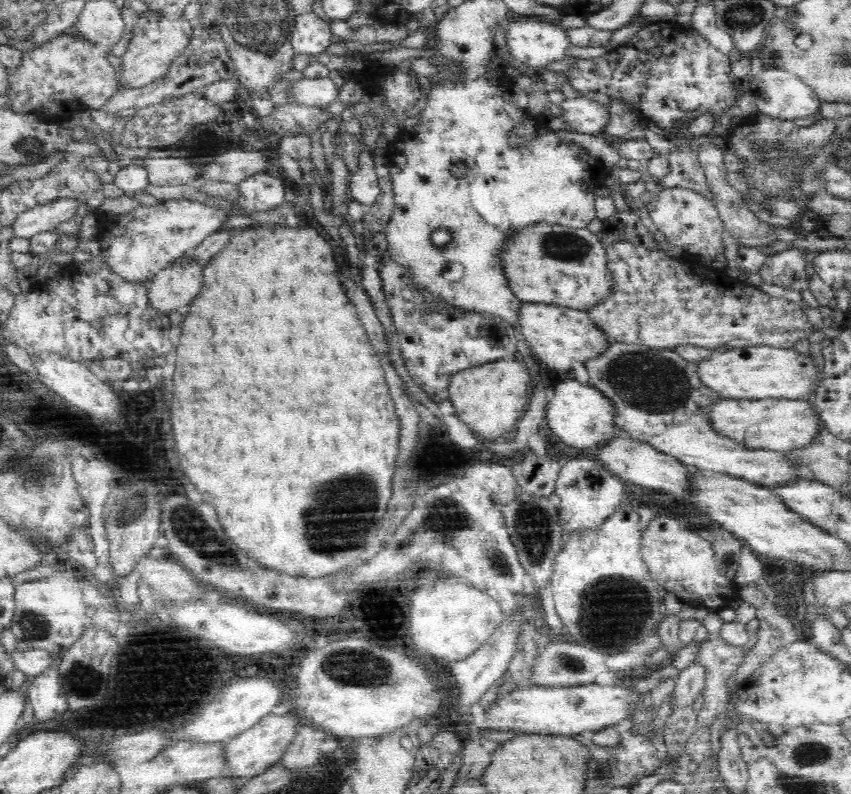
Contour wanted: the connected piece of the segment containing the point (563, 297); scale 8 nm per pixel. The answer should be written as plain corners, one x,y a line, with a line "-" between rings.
546,223
534,226
510,246
508,254
504,254
508,281
514,294
525,303
563,306
581,311
595,309
615,293
617,284
614,272
608,264
606,248
597,231
591,228
572,229
561,225
546,225

